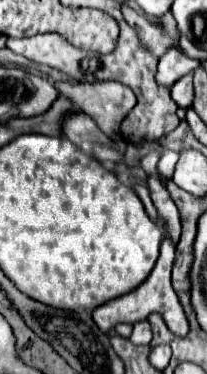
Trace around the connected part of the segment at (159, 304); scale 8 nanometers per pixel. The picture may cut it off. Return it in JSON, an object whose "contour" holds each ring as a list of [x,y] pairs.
{"contour":[[[165,237],[163,243],[161,243],[161,255],[151,271],[151,275],[135,289],[135,291],[129,291],[127,295],[121,295],[117,299],[111,299],[111,303],[103,303],[101,307],[97,307],[93,311],[93,321],[97,323],[97,327],[105,333],[109,333],[117,323],[137,323],[137,321],[145,321],[151,313],[159,313],[163,317],[163,321],[167,323],[167,327],[183,337],[189,333],[189,323],[187,323],[187,317],[185,317],[185,311],[179,303],[179,297],[177,293],[173,291],[171,287],[171,265],[173,265],[173,257],[175,257],[175,245]]]}

